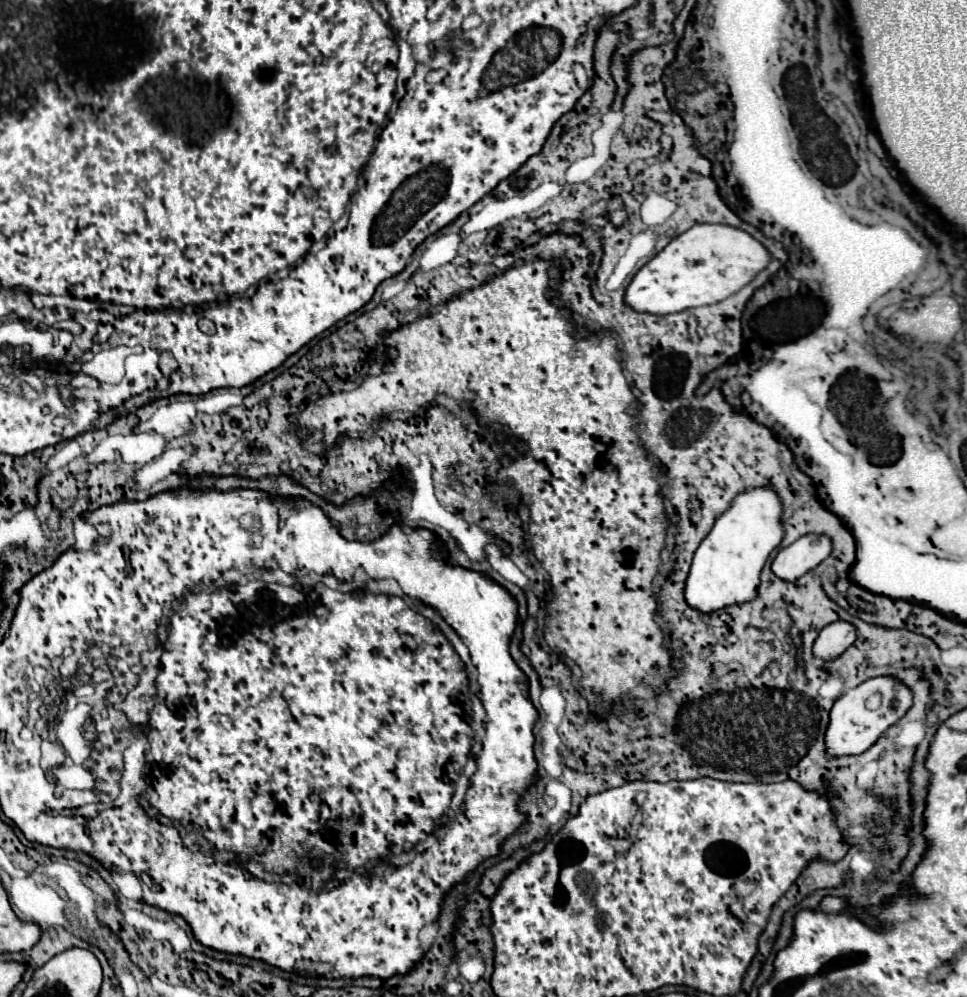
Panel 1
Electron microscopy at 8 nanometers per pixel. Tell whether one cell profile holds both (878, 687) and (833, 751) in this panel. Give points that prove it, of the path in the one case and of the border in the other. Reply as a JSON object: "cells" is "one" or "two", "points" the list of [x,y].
{"cells":"one","points":[[872,687],[849,714]]}

